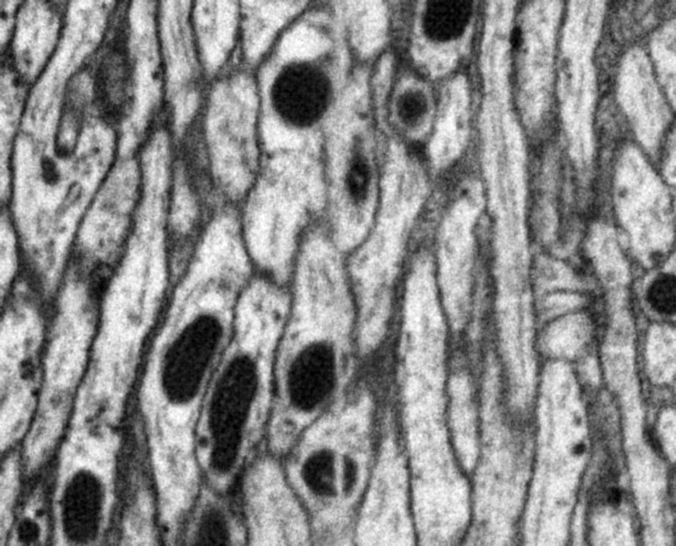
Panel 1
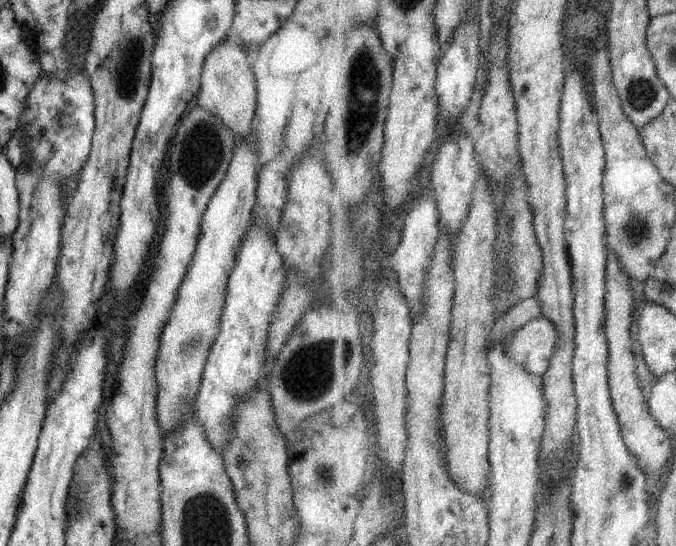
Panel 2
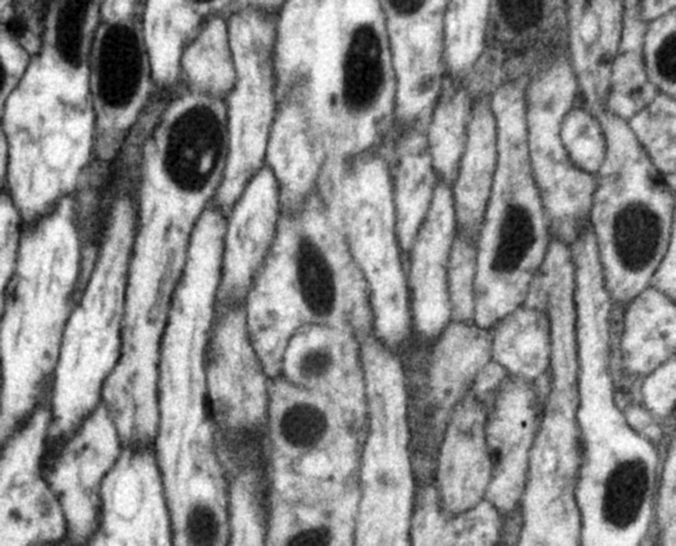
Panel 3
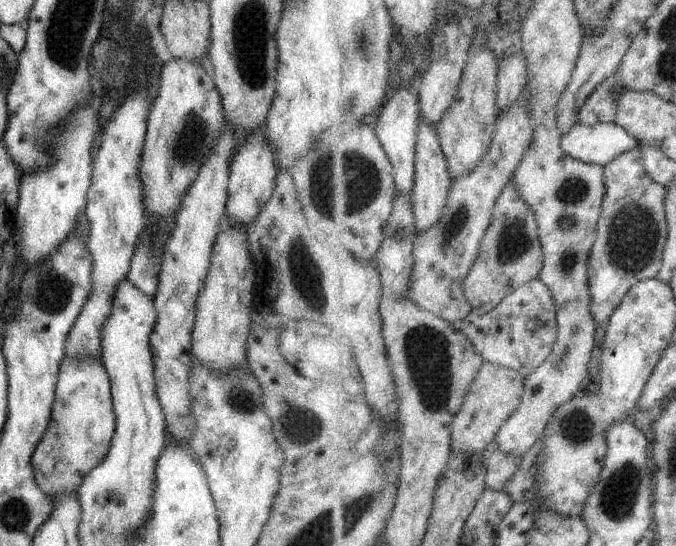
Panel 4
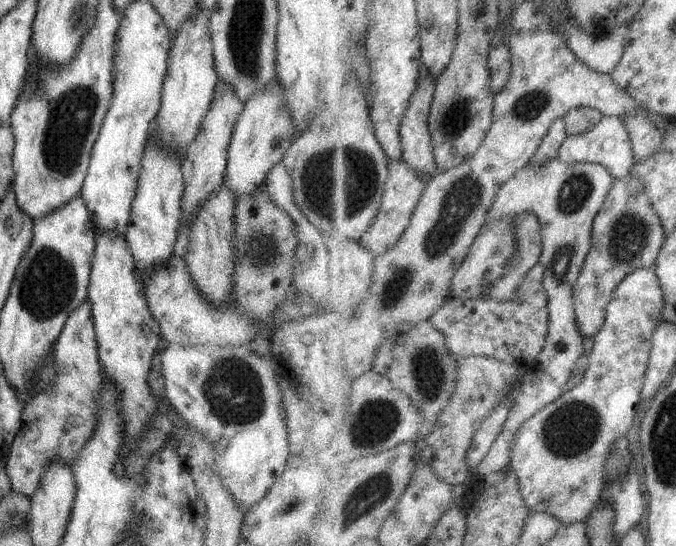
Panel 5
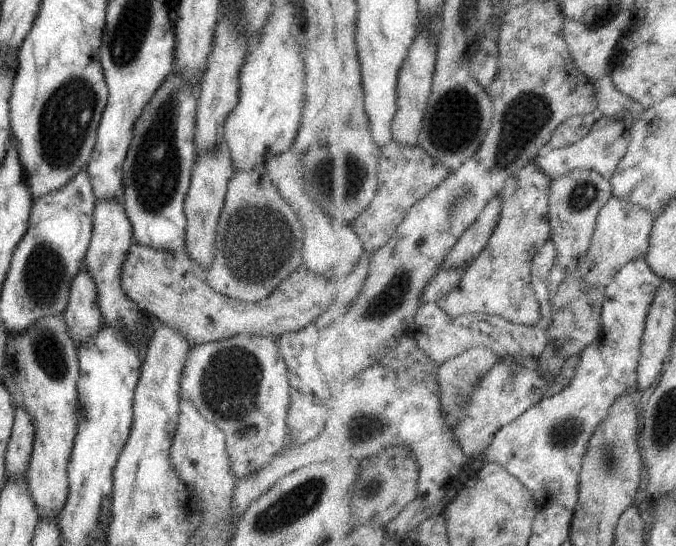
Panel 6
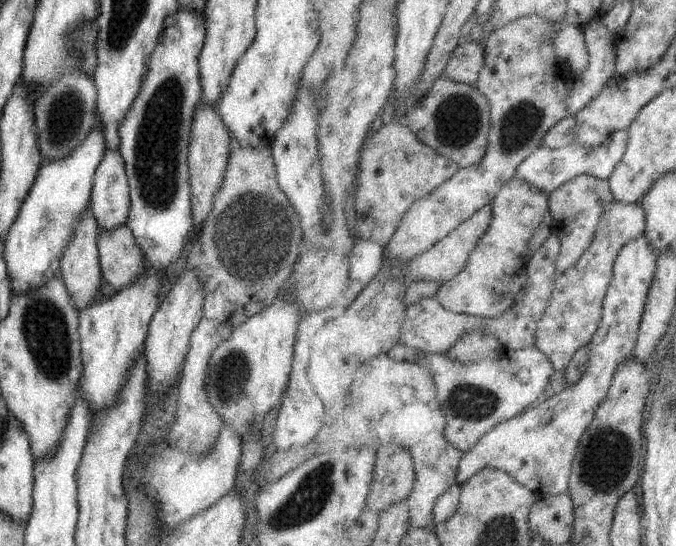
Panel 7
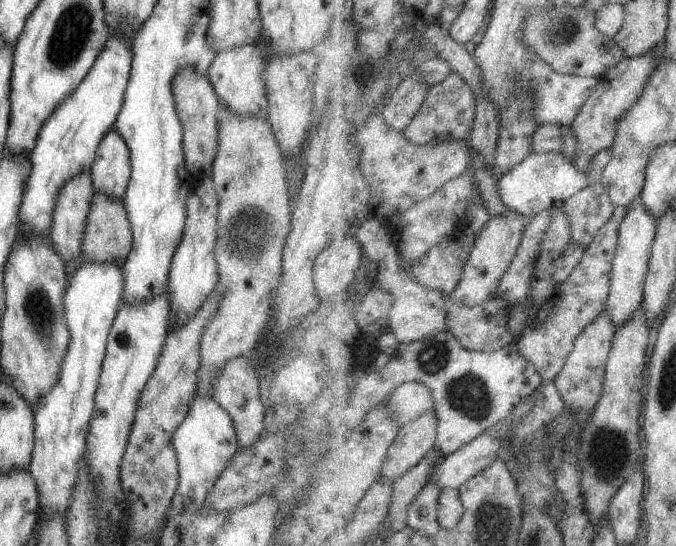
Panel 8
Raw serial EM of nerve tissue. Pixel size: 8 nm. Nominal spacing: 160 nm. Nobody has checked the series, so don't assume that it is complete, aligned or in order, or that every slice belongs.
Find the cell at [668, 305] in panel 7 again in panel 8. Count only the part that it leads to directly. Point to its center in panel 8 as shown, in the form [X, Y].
[664, 272]

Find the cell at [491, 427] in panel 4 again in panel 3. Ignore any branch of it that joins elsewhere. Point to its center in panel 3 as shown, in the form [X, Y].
[486, 388]

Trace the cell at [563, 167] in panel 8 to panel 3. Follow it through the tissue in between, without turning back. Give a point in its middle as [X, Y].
[583, 136]

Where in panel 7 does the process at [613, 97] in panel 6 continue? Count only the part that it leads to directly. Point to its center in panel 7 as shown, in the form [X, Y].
[589, 86]

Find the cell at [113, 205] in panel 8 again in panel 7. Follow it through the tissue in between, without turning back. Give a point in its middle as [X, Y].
[120, 260]

